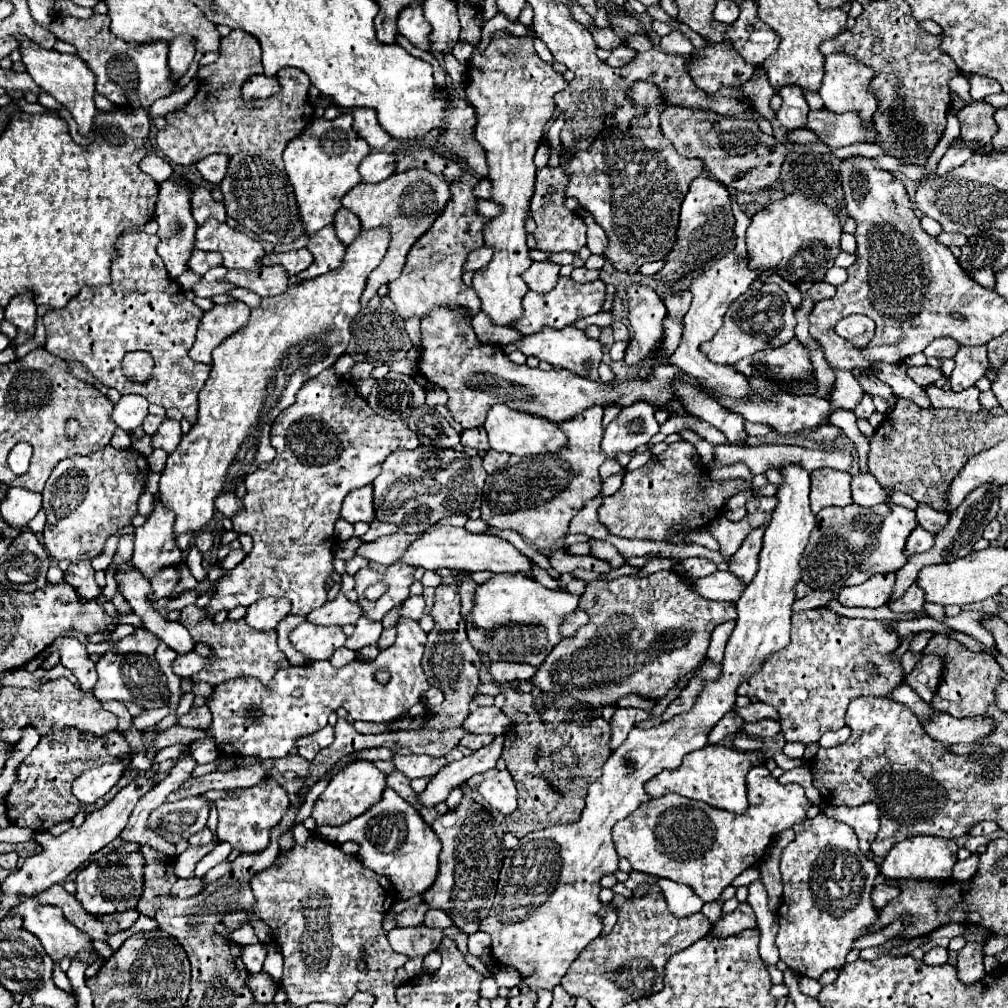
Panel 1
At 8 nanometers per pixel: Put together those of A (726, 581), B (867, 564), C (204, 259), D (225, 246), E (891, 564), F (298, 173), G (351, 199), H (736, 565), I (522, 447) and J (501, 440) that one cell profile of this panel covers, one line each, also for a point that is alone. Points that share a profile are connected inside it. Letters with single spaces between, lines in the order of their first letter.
A
B E
C
D
F
G
H
I J

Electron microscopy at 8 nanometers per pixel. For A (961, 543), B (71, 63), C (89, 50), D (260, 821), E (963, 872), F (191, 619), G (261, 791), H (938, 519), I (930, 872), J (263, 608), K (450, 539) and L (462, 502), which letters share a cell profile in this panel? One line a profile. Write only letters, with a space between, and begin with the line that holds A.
A
B
C
D G
E
F
H
I
J
K
L

